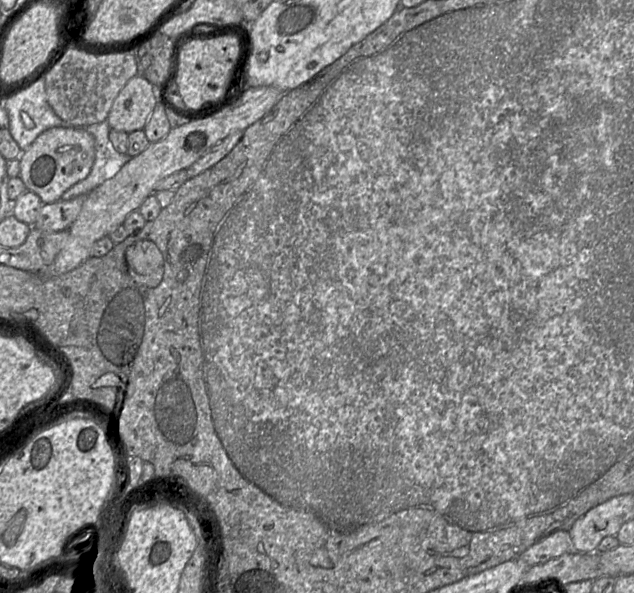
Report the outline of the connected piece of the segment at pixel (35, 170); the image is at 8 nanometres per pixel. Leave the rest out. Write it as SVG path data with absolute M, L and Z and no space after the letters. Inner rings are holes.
M52 127L42 132L19 157L19 177L26 189L38 195L44 204L57 202L62 194L90 173L95 160L95 140L86 127Z

